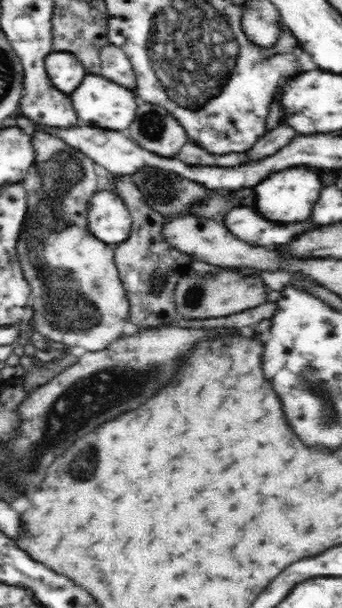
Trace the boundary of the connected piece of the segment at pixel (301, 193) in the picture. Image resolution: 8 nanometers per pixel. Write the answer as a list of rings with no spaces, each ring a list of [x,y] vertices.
[[[306,166],[285,168],[280,172],[269,173],[264,180],[253,187],[253,208],[264,216],[265,220],[273,223],[302,223],[312,216],[314,204],[320,198],[322,189],[317,170]]]

